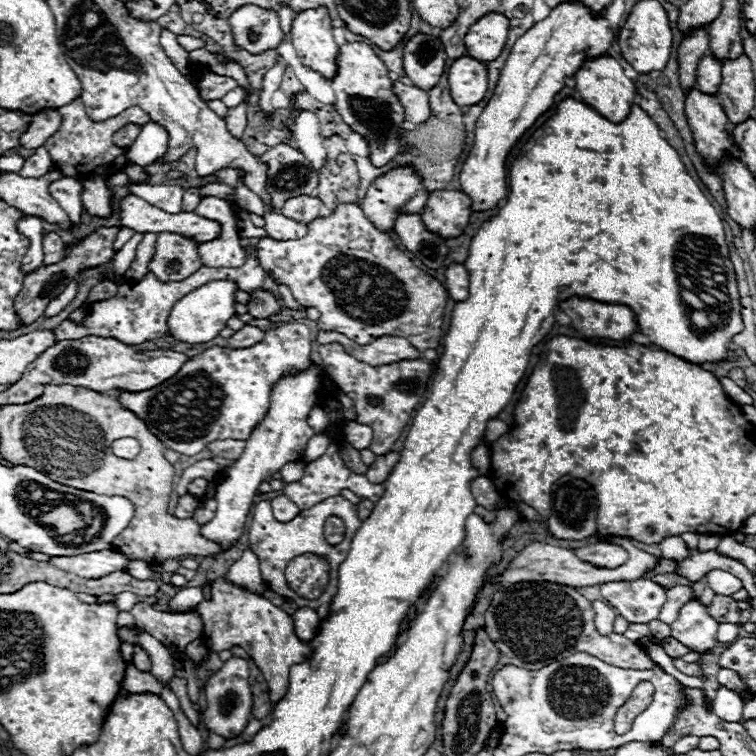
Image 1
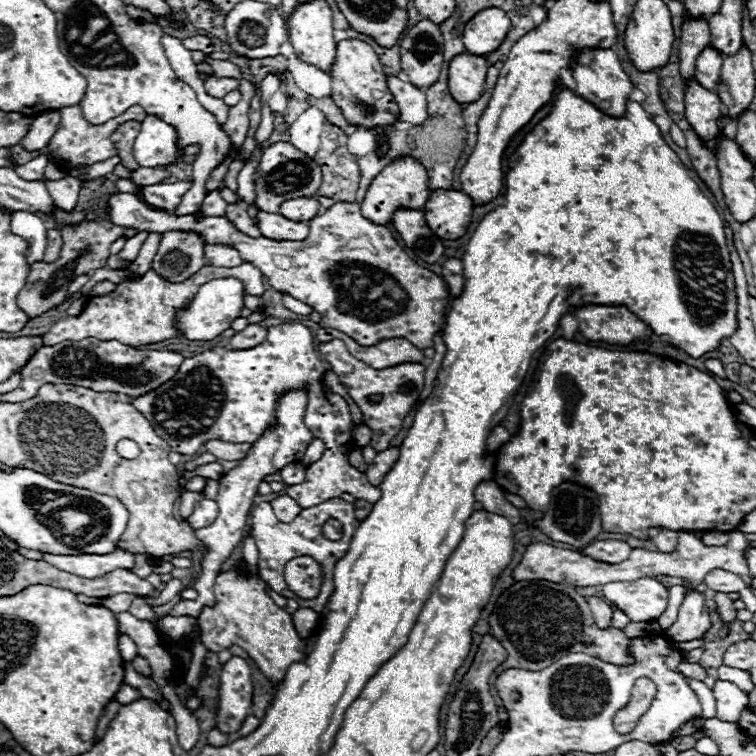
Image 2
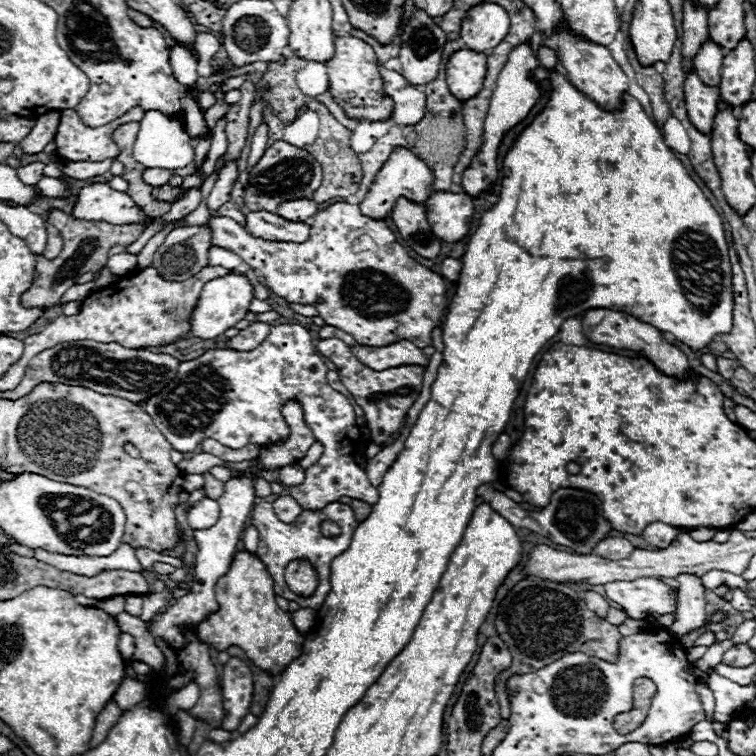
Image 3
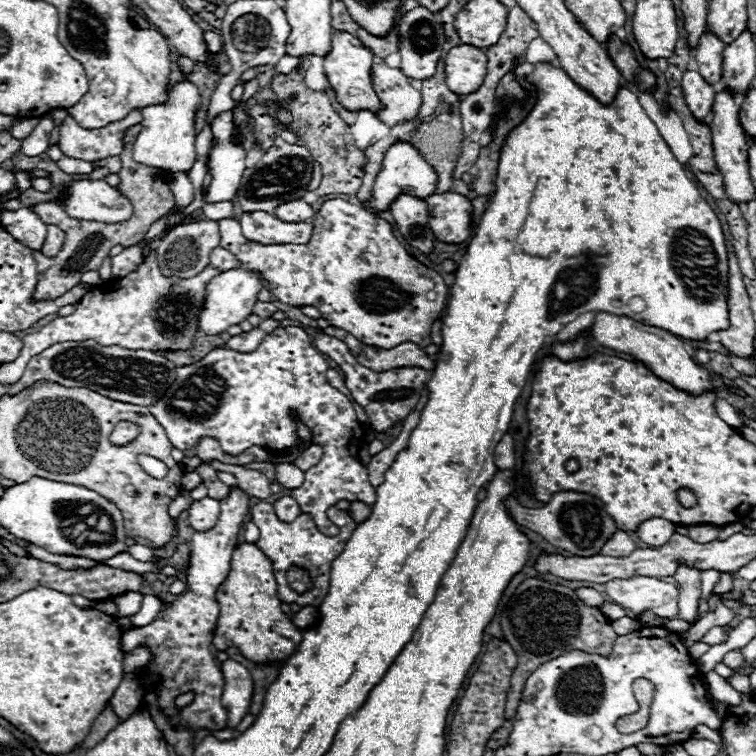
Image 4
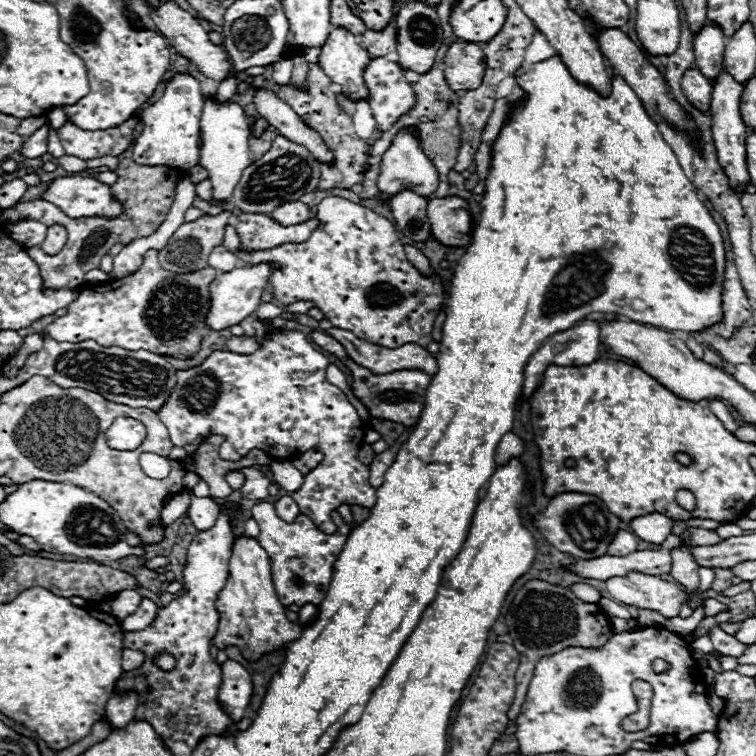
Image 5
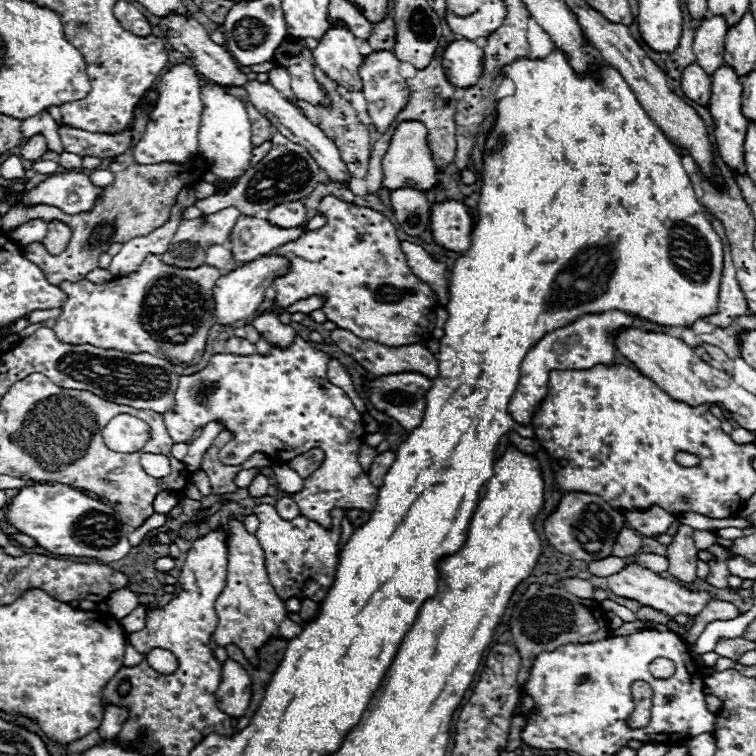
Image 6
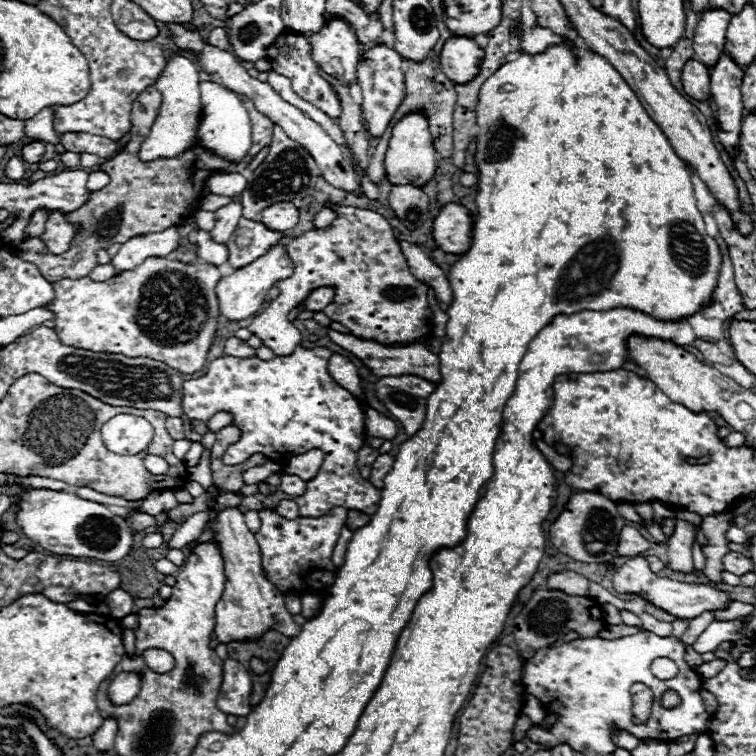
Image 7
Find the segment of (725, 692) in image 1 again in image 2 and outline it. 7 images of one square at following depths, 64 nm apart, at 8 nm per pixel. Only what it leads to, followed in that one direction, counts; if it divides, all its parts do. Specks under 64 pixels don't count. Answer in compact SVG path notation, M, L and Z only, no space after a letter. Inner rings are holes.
M716 680L712 692L716 696L716 718L726 722L738 722L740 712L748 706L748 692L726 680Z

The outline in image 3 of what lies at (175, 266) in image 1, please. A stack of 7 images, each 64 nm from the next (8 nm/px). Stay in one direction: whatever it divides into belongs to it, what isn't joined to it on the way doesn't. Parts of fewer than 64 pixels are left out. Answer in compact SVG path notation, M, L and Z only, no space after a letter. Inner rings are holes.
M208 226L174 228L154 254L152 266L166 280L188 280L208 266L208 250L212 248L212 230Z

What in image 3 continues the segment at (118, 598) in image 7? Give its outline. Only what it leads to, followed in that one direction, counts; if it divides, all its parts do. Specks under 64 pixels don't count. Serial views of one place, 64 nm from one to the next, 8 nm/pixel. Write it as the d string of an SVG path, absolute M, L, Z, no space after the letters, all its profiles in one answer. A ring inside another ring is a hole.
M130 594L126 596L126 608L124 608L128 614L132 616L138 616L142 612L142 596L140 594Z

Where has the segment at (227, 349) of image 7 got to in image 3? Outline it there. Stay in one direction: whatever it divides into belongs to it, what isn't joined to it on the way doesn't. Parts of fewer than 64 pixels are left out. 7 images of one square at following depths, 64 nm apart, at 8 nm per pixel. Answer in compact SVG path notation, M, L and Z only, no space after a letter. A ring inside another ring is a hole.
M254 322L254 324L250 324L246 330L240 330L238 336L230 338L230 340L228 340L228 348L232 348L232 350L242 350L242 352L254 350L254 348L258 348L258 344L262 344L262 342L266 340L266 336L270 334L270 328L272 328L272 324Z

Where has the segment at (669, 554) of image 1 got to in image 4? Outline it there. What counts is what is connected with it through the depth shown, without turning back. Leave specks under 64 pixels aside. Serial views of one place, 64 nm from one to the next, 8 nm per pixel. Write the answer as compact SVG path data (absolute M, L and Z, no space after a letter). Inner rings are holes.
M650 518L650 520L644 520L636 528L636 534L642 542L646 542L650 546L662 546L662 544L666 544L668 536L672 534L672 522L668 522L664 518Z

